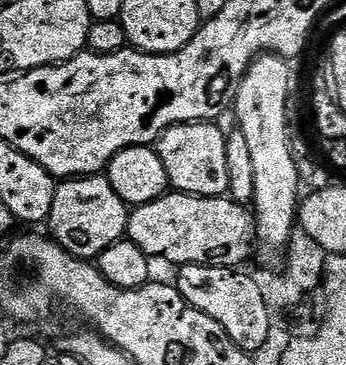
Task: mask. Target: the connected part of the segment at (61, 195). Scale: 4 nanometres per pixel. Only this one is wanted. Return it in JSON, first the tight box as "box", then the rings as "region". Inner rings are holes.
{"box":[48,174,131,261],"region":[[[105,174],[83,175],[57,184],[48,227],[54,230],[53,238],[68,253],[77,259],[94,261],[104,249],[124,238],[130,226],[130,213],[131,208],[112,189]]]}

